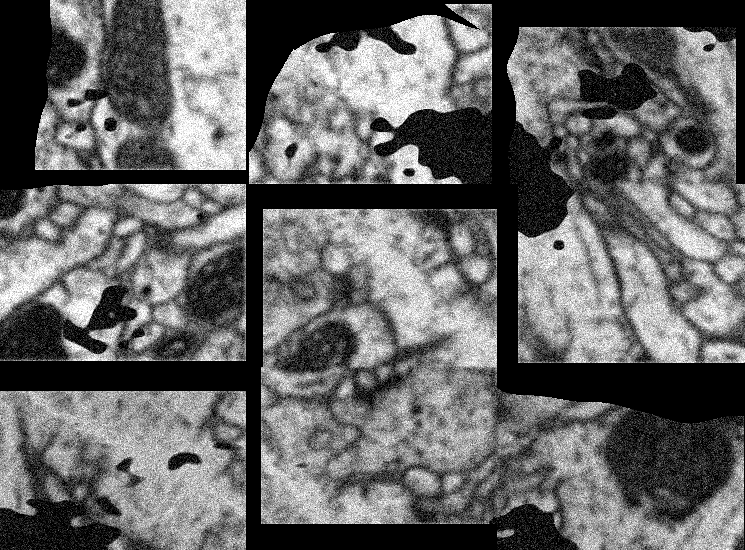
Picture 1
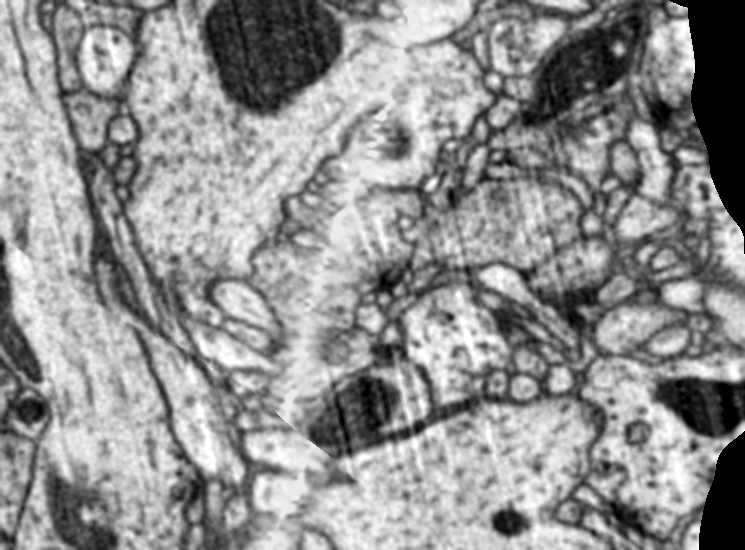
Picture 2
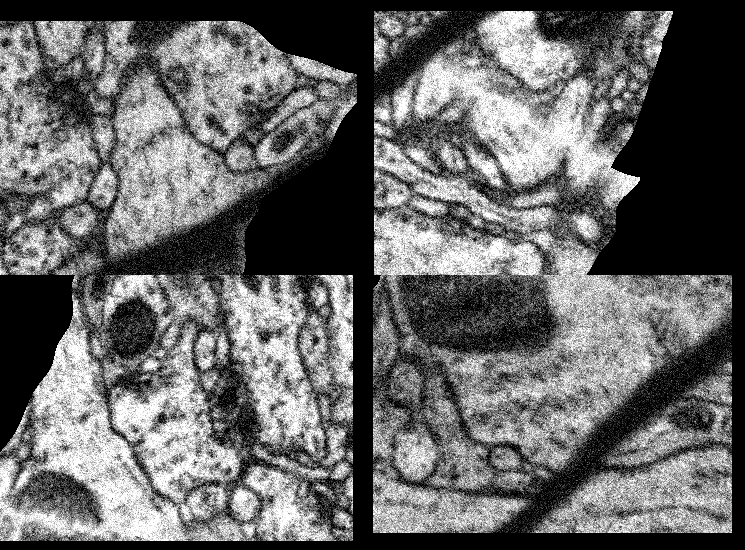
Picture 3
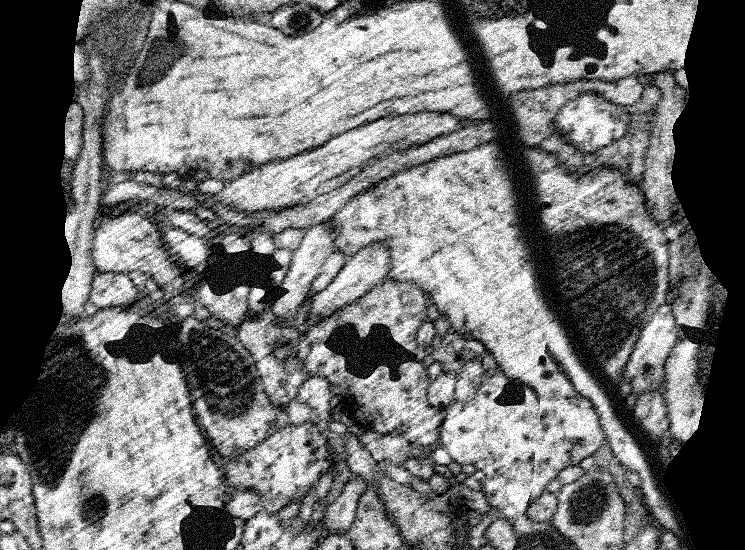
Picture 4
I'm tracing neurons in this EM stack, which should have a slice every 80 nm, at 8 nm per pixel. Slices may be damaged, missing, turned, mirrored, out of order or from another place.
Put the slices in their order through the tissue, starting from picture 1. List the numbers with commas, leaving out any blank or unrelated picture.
1, 2, 4, 3

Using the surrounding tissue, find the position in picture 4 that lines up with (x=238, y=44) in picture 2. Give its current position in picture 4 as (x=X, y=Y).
(x=591, y=259)

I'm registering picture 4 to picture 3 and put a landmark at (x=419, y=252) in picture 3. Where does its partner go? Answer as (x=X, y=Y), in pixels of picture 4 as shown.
(x=222, y=137)

